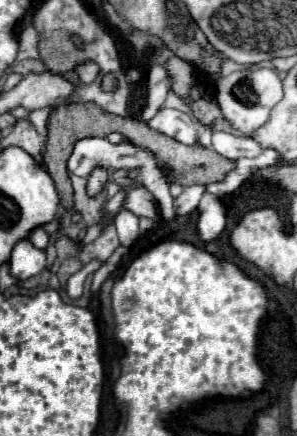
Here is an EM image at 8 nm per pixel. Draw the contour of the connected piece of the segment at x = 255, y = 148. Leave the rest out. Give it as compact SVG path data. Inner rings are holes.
M215 132L213 134L213 150L223 154L225 158L239 160L239 158L257 158L263 148L251 136L237 136L229 132Z

